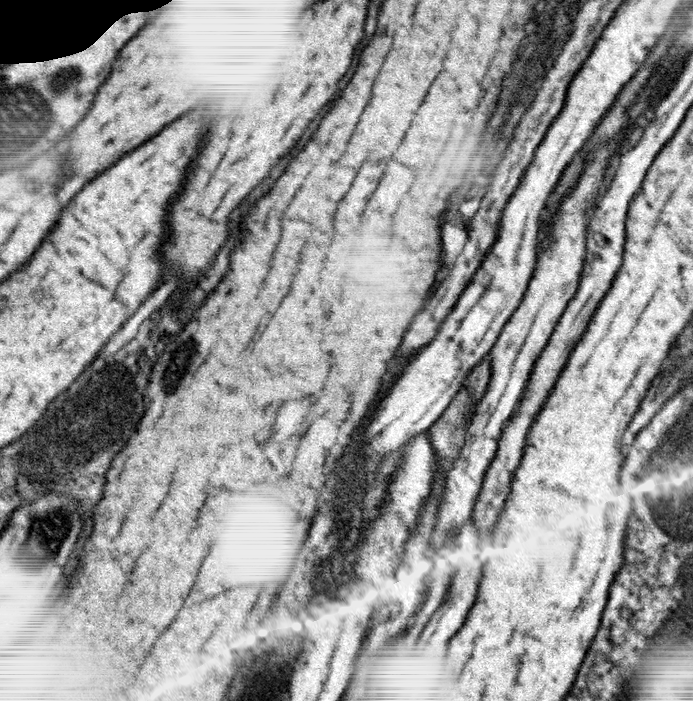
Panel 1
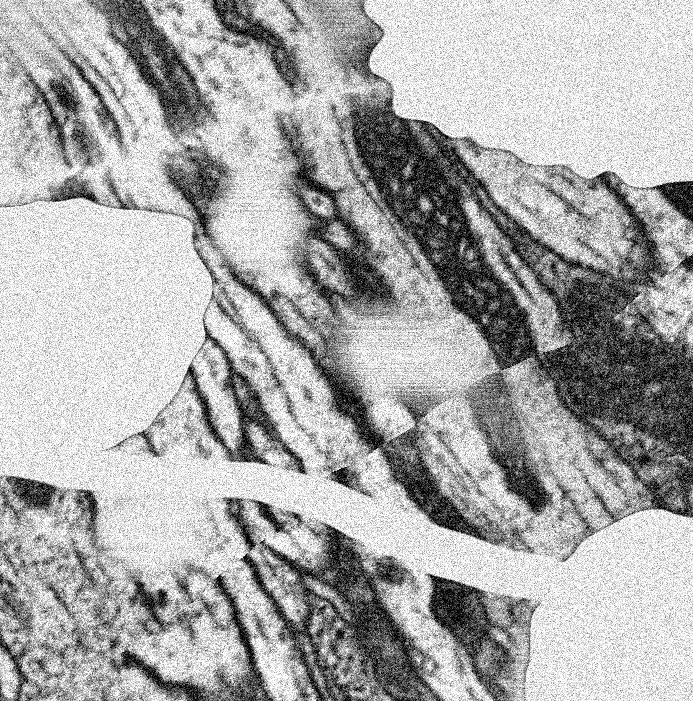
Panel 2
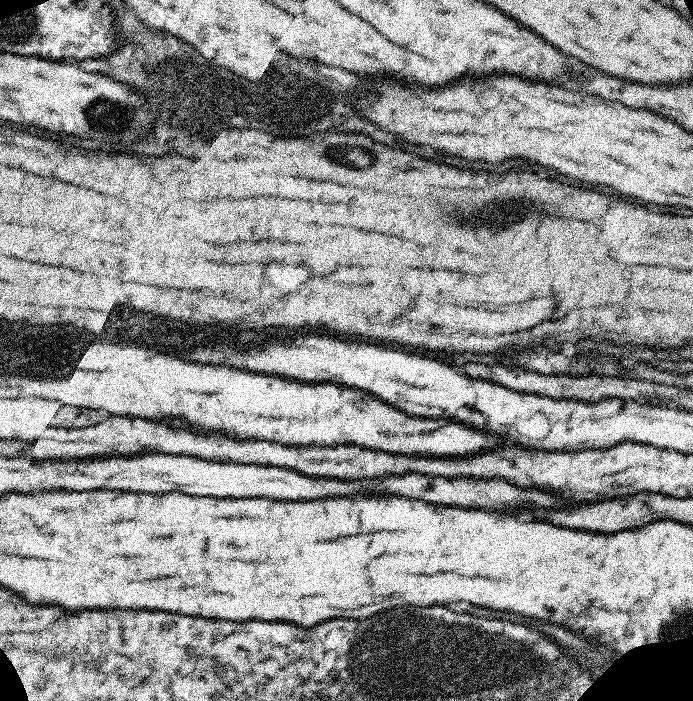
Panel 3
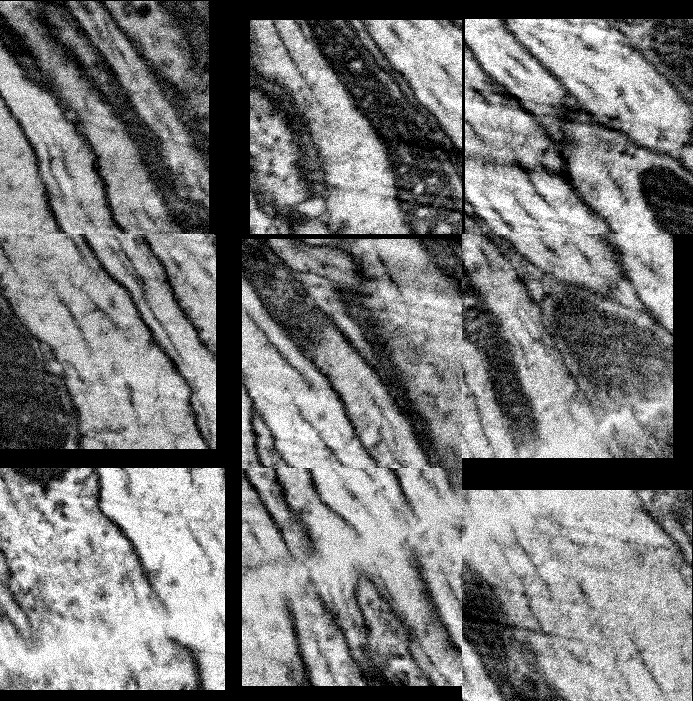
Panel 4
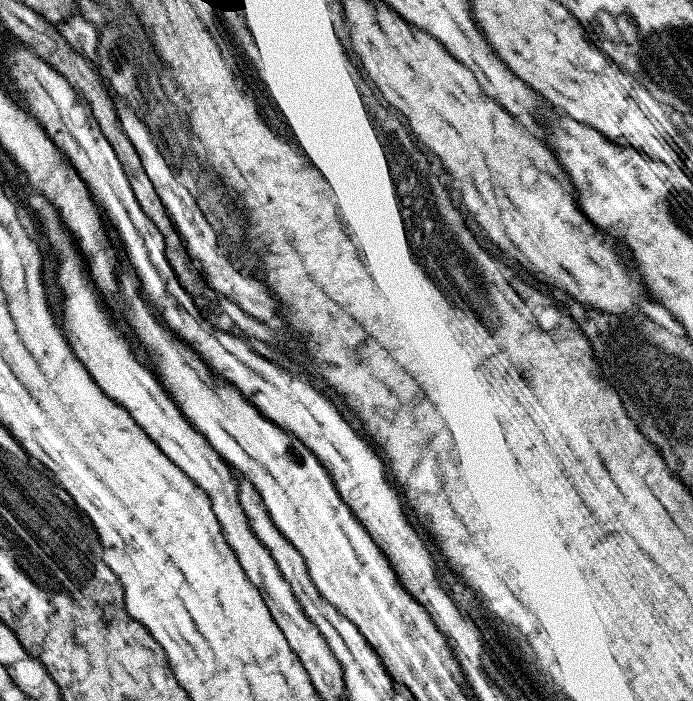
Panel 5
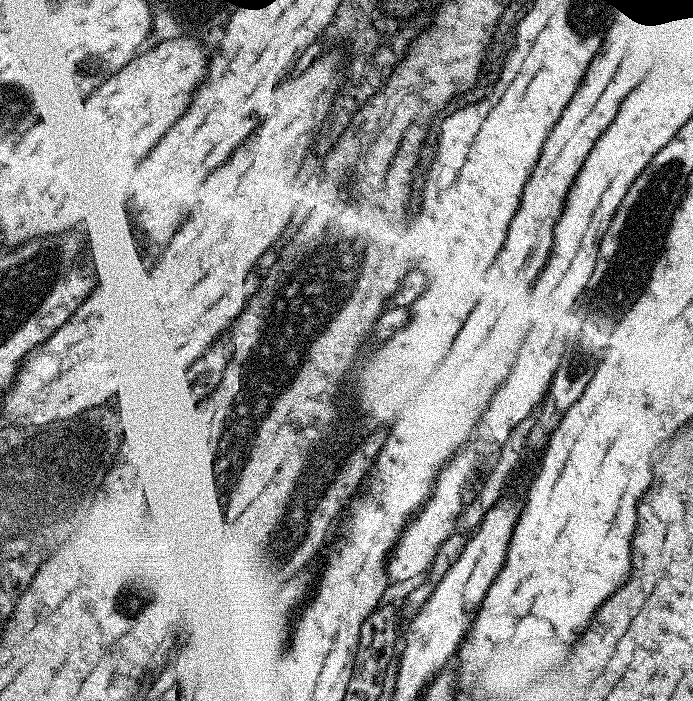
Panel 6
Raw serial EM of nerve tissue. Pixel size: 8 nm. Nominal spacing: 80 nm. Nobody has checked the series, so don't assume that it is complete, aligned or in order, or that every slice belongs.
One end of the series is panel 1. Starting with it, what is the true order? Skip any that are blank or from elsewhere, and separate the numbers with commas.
1, 3, 5, 4, 2, 6

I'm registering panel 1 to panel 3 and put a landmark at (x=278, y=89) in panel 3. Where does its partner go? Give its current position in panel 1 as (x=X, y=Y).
(x=90, y=418)

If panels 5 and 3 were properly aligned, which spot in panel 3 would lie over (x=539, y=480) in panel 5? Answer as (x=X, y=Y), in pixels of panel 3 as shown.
(x=220, y=245)

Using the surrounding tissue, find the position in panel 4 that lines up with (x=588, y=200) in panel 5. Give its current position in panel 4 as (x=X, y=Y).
(x=570, y=175)

